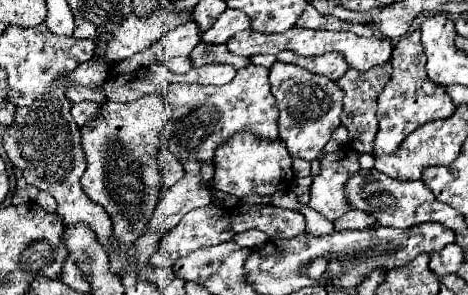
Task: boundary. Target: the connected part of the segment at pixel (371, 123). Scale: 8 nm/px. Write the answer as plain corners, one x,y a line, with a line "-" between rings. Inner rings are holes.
383,64
383,66
375,66
367,72
359,72
359,70
347,70
341,80
337,82
339,88
345,92
345,114
341,114
341,124
349,130
349,138
351,138
351,148
355,148
357,152
371,152
373,146
373,138
377,134
377,118
375,118
375,108
377,108
377,96
381,94
383,86
387,84
387,80
391,78
391,64

